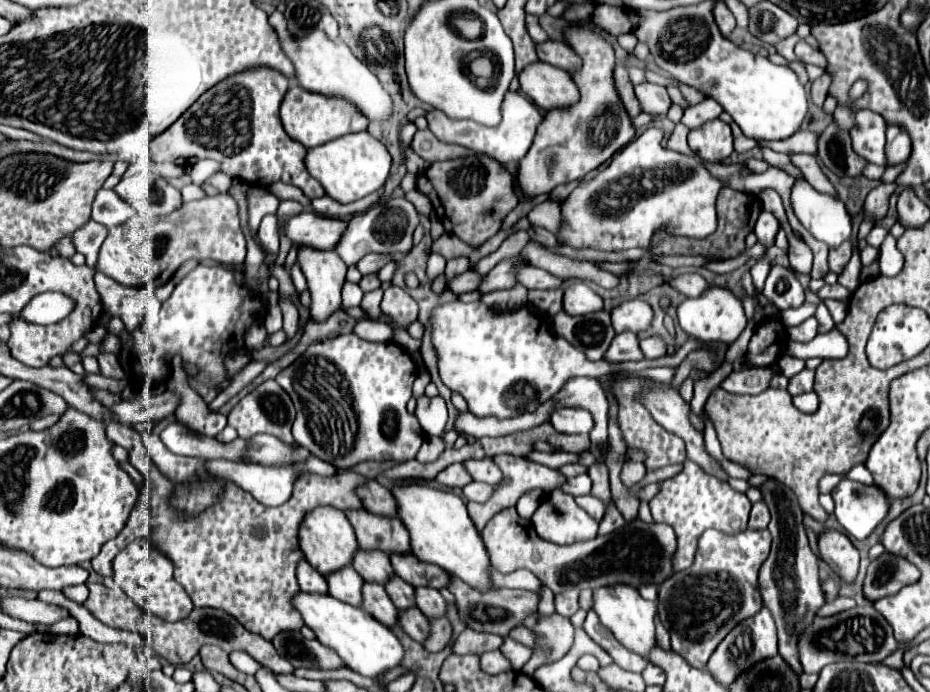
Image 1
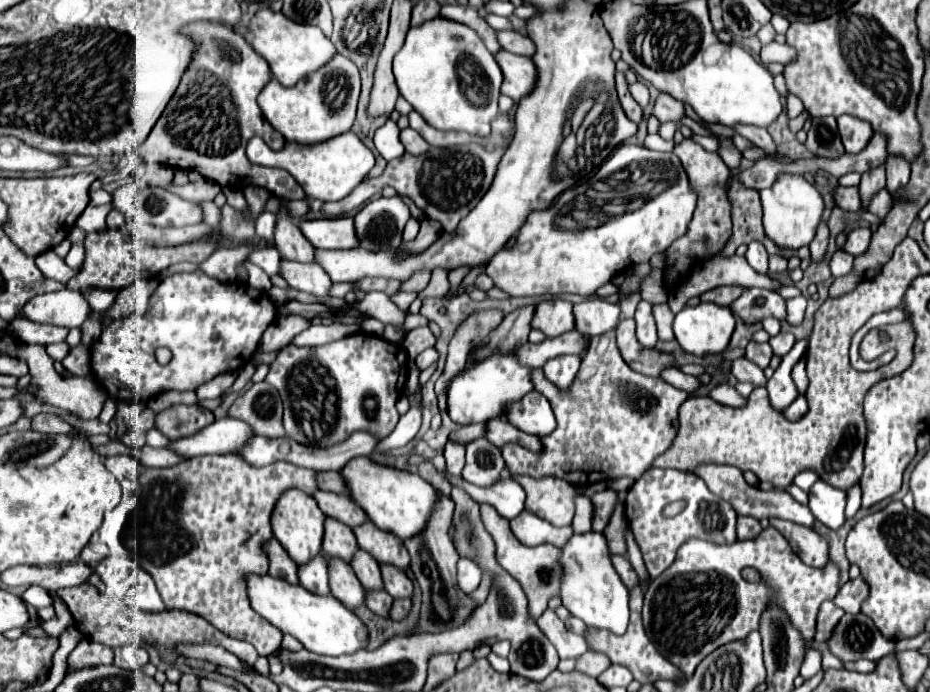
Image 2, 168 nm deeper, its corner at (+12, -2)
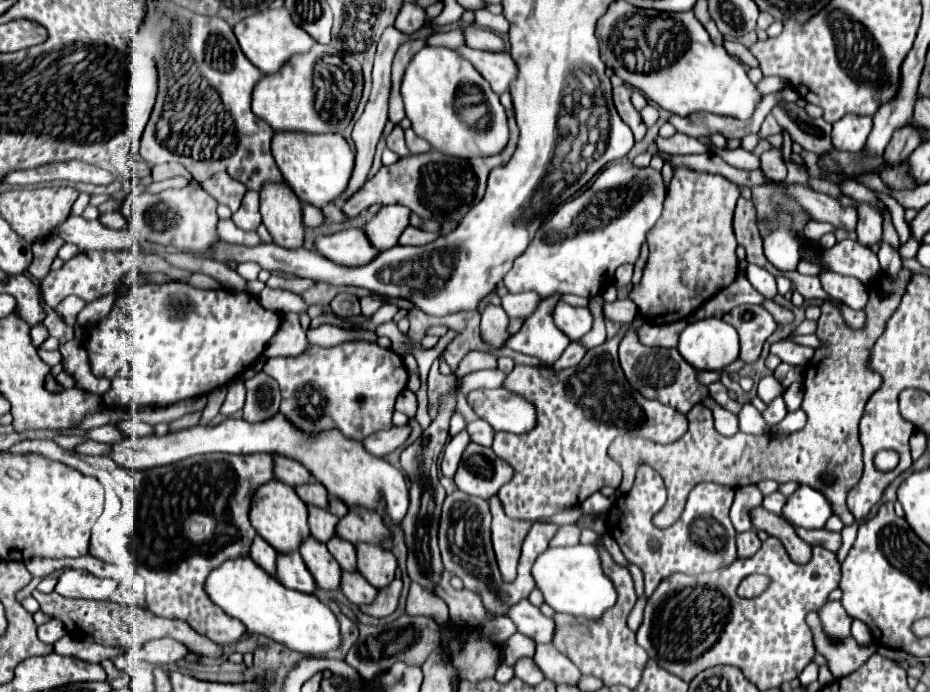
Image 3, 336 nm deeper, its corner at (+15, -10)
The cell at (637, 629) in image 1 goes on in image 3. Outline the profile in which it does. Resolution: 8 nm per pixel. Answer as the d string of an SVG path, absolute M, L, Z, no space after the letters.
M574 545L574 547L550 547L536 557L532 565L532 577L536 587L542 591L544 601L558 613L584 615L598 619L606 609L616 603L616 591L610 579L604 577L600 567L600 557L594 545Z

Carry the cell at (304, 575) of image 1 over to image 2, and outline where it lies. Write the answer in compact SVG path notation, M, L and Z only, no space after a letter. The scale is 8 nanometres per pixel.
M271 539L271 543L267 543L265 549L269 555L269 575L275 575L277 579L285 579L291 585L299 585L299 577L297 577L299 567L287 555L287 551L275 539Z

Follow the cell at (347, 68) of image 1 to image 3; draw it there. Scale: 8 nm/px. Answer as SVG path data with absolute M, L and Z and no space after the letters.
M284 7L264 9L256 15L250 15L248 19L242 19L240 23L234 25L234 35L236 35L244 55L262 73L276 73L292 55L306 53L314 45L314 39L304 29L300 29L292 23L292 19L290 19L288 11L284 11Z

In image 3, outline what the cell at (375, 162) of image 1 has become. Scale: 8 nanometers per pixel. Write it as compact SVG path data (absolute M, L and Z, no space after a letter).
M274 135L272 137L272 155L284 181L292 187L296 197L302 203L314 207L324 207L346 189L352 167L354 153L342 135Z

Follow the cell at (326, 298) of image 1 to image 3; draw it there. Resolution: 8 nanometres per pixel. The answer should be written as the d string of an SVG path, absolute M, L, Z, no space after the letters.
M264 183L260 189L262 223L270 231L276 245L298 249L304 241L302 203L286 183Z

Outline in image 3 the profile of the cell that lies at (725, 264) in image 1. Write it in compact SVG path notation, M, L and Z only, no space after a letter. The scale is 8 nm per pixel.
M748 265L746 269L746 275L748 275L748 281L766 297L766 299L774 299L778 295L776 291L776 279L762 267L756 267L756 265Z

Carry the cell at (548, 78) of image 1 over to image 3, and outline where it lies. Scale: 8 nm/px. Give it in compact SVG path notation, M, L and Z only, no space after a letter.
M466 45L458 47L458 51L460 55L464 55L464 59L468 59L476 67L476 71L480 71L480 75L484 75L484 79L488 79L492 91L496 91L498 95L504 93L510 81L516 77L516 65L506 51L500 53L478 51Z

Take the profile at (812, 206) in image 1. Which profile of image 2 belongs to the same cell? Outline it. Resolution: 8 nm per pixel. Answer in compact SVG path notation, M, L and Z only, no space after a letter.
M779 175L777 183L769 189L759 191L761 203L763 203L763 225L765 233L781 247L799 249L803 245L809 245L815 237L815 231L823 219L825 203L819 191L805 181L801 175Z

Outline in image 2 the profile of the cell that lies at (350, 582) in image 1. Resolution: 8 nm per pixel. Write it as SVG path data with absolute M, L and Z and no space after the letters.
M323 555L315 557L311 563L299 567L299 583L315 593L315 595L329 595L329 563L323 559Z

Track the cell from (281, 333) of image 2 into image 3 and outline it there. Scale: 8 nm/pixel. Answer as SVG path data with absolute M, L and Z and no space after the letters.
M322 325L314 331L308 333L308 341L322 345L322 347L330 347L330 345L338 345L346 339L366 339L366 341L376 341L374 333L356 333L356 331L342 331L338 327L330 327L330 325Z

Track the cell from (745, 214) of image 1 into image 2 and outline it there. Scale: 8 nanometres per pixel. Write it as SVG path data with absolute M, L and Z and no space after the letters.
M733 183L727 191L727 199L731 203L731 219L733 219L733 233L729 243L719 251L719 257L733 257L735 249L741 243L749 243L753 239L761 241L769 253L789 253L789 249L781 249L777 243L767 239L763 231L763 207L759 201L759 193L755 189L747 189L741 183Z

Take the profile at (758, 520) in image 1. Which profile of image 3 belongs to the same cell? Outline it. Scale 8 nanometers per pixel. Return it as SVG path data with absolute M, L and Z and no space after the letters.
M754 529L740 533L736 541L738 541L738 557L752 557L760 549L760 539Z

